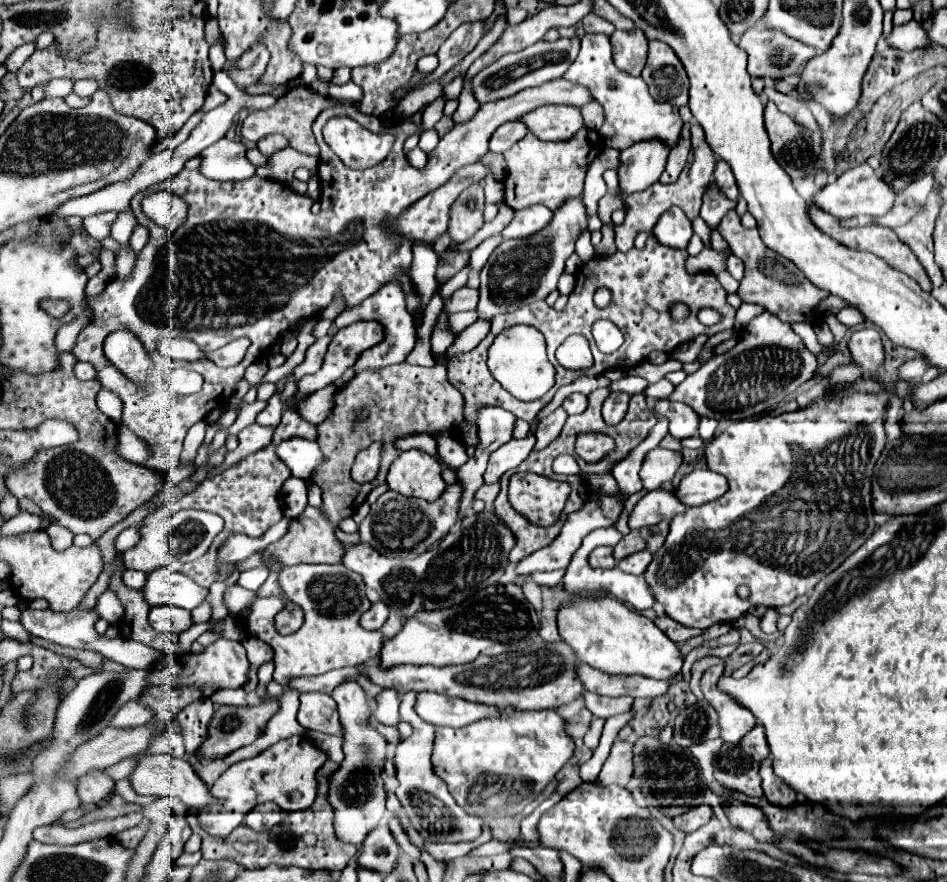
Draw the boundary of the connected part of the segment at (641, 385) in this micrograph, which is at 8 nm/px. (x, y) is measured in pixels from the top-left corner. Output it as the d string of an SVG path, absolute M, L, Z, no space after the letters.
M622 377L610 385L612 391L624 391L628 395L634 395L634 393L644 393L644 389L648 387L648 381L646 379L640 379L640 377Z

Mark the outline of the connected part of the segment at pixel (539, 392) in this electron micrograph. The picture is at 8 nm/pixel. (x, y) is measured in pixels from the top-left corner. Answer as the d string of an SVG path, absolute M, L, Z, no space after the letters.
M524 325L506 329L504 333L500 333L494 339L488 353L490 353L488 355L488 367L494 375L494 379L500 381L502 387L508 393L512 393L516 399L534 401L552 389L556 369L546 357L546 341L538 329L524 327Z

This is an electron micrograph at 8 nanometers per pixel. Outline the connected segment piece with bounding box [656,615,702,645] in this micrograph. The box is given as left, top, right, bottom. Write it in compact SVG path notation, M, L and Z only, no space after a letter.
M660 615L660 617L656 617L656 625L676 643L676 645L680 645L680 643L684 643L684 641L688 641L690 637L696 637L696 635L700 635L702 633L702 629L692 629L692 627L684 627L684 625L680 625L680 623L676 623L674 619L670 619L668 615Z

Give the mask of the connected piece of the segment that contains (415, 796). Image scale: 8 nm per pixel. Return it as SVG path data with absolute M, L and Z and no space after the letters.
M410 691L403 696L402 703L400 703L400 715L404 721L408 721L414 727L414 733L412 737L408 737L396 747L396 771L398 771L396 777L400 781L400 787L396 789L396 797L406 809L412 827L420 831L426 841L474 841L476 837L480 837L484 829L484 819L468 815L460 805L456 805L456 801L452 799L452 795L448 793L442 781L434 781L428 785L428 779L438 779L432 773L432 763L430 763L434 725L424 723L416 715L415 700L416 693Z

